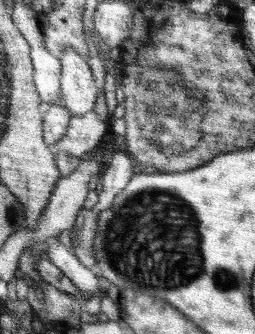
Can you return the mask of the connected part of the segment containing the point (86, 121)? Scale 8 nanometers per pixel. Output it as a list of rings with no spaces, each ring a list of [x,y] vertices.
[[[94,110],[70,118],[67,133],[50,147],[53,151],[65,151],[74,157],[90,155],[105,147],[111,119],[101,119]]]

